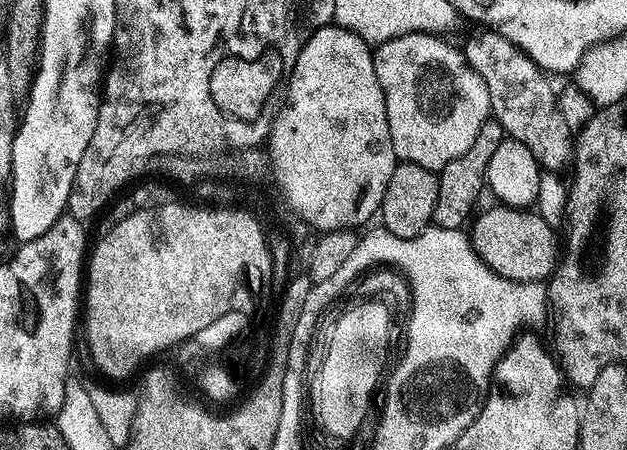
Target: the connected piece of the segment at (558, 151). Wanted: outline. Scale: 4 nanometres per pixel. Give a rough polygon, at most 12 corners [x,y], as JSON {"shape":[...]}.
{"shape":[[489,29],[464,46],[490,113],[539,168],[571,162],[556,87]]}

